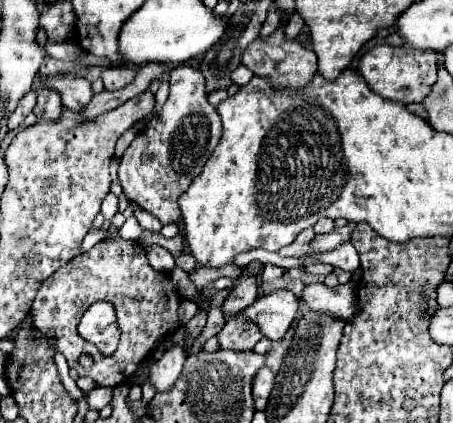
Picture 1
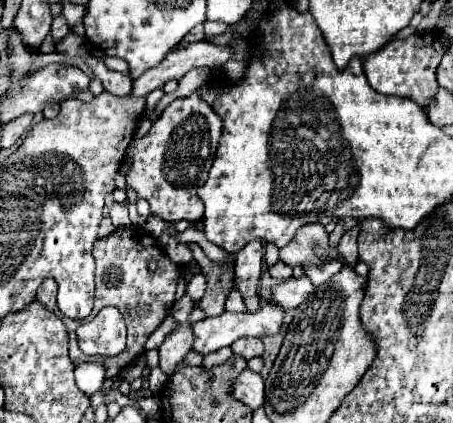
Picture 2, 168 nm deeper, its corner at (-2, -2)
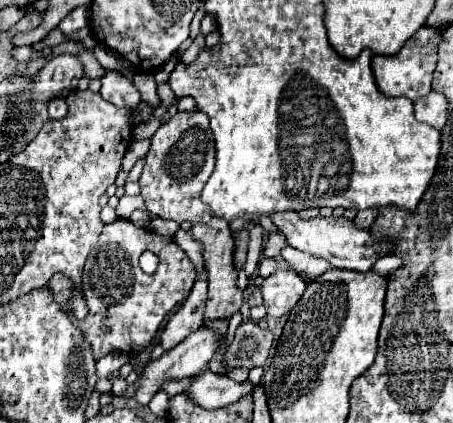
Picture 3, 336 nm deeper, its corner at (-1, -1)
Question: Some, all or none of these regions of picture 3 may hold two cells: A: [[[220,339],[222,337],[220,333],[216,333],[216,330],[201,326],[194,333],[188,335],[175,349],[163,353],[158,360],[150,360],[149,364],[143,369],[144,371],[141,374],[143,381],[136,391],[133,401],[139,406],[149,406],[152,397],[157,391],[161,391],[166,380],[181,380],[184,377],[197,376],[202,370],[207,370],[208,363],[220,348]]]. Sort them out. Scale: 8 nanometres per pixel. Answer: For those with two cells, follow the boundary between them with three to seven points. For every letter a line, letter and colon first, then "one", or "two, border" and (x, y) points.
A: one

